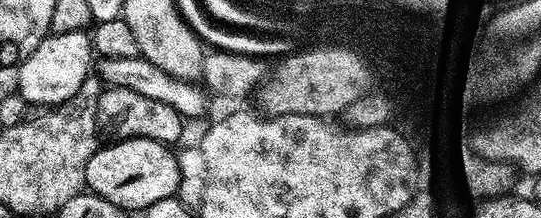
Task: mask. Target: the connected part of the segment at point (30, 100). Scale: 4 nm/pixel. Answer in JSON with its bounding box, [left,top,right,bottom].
[17,30,96,109]

